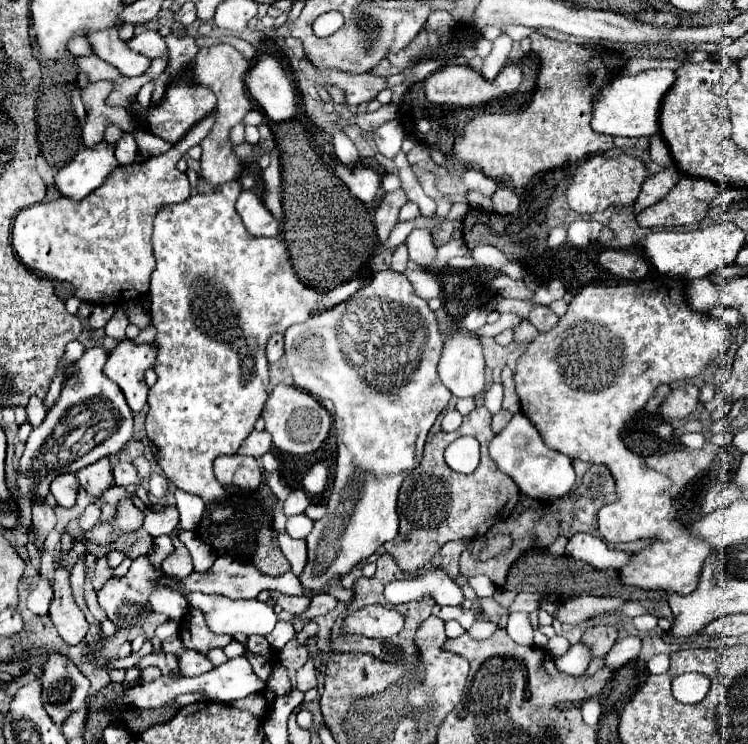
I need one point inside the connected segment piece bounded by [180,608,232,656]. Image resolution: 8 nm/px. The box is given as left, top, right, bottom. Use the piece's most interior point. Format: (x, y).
(195, 636)

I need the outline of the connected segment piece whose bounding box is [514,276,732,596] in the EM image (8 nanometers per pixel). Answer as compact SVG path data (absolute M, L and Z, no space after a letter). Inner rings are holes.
M670 276L658 278L658 280L654 280L654 282L642 282L642 284L624 284L624 286L608 286L608 288L606 288L606 286L592 286L592 284L590 284L590 286L582 288L582 290L576 294L574 302L568 306L566 316L562 316L560 322L558 322L550 332L540 334L534 342L528 344L526 354L520 356L520 360L518 360L516 376L514 376L514 380L516 380L516 392L518 392L518 396L520 396L520 404L522 404L522 412L534 422L534 426L536 426L538 432L540 432L540 436L544 438L544 442L546 442L552 450L558 450L558 452L570 456L572 460L578 458L578 460L584 460L584 462L590 462L590 464L604 464L604 466L612 472L612 476L614 476L614 480L616 480L618 500L616 500L614 504L610 504L610 506L604 506L604 508L598 512L600 534L606 538L606 542L618 544L618 542L630 542L630 540L650 540L650 544L648 544L644 550L638 550L638 552L632 556L630 564L628 564L626 568L622 568L622 572L618 572L620 582L622 582L624 586L638 586L638 588L642 588L642 590L674 592L674 594L682 594L682 596L696 590L698 580L700 580L700 572L702 572L702 564L704 564L706 556L712 552L710 542L708 542L708 540L702 540L702 538L698 538L698 536L694 536L686 524L678 522L678 512L676 512L674 500L672 500L672 496L670 496L670 486L672 486L670 478L664 476L664 474L660 474L660 472L656 472L656 470L652 470L652 468L648 468L646 462L644 462L642 458L638 458L636 454L632 454L632 452L624 446L624 442L622 442L622 438L620 438L620 432L622 432L622 428L626 426L626 422L628 422L640 408L644 408L644 404L648 402L648 398L654 396L654 390L656 390L660 384L670 384L670 382L674 382L674 380L686 380L686 378L690 378L690 376L696 376L696 374L702 372L708 364L712 364L712 362L720 356L720 352L724 352L724 350L728 348L728 344L730 344L730 340L732 340L730 326L728 326L724 320L718 320L718 318L714 318L712 314L700 314L700 312L690 310L690 306L686 304L686 298L684 298L684 288L686 288L686 284L684 284L682 280L676 280L676 278L670 278Z

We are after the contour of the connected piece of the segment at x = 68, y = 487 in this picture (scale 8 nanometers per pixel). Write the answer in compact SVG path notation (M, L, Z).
M60 474L58 478L54 478L50 492L52 492L52 498L56 500L58 506L72 508L76 502L76 492L78 492L76 476L74 474Z

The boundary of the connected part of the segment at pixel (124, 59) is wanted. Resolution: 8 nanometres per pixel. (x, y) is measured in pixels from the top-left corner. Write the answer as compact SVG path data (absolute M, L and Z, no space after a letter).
M104 28L102 32L90 32L86 36L92 52L120 70L122 76L140 76L150 66L150 58L130 50L126 42L118 38L118 28Z

